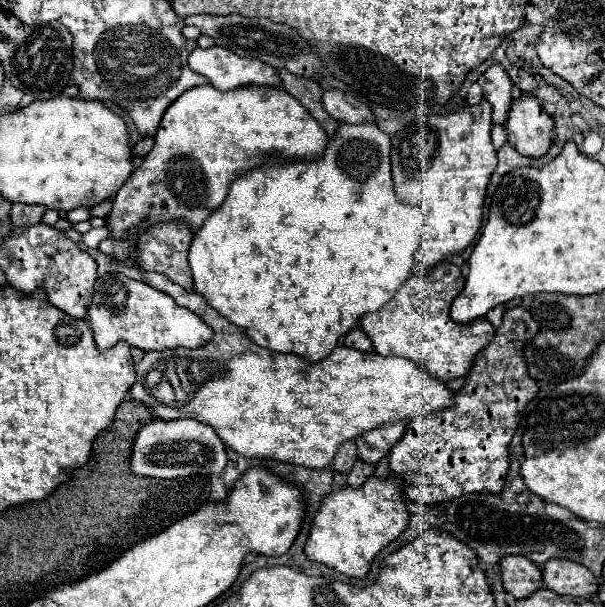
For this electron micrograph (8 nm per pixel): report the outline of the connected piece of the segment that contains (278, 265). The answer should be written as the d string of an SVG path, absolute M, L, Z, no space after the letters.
M339 121L337 133L327 139L327 147L321 157L317 159L283 159L281 157L265 157L261 167L253 167L245 173L239 173L235 181L229 185L229 193L217 209L211 211L211 215L205 219L201 231L193 235L191 247L189 247L189 267L193 273L195 291L201 293L207 303L217 309L223 317L227 317L231 323L239 325L257 345L281 351L281 353L293 353L301 355L309 361L321 361L339 341L339 337L347 335L361 319L361 315L381 309L385 303L389 303L395 295L395 291L405 283L405 279L411 273L411 265L415 261L417 243L421 237L423 227L423 213L419 207L411 207L409 203L403 203L393 189L393 177L391 177L391 139L385 131L379 129L377 123L361 123L361 125L349 125L345 121Z

